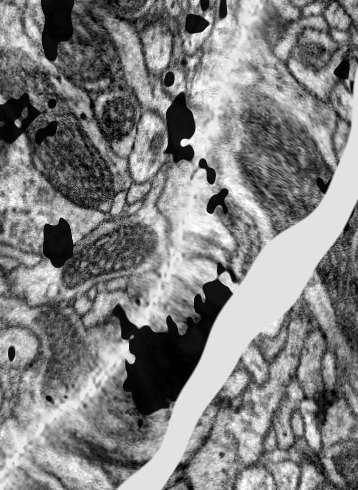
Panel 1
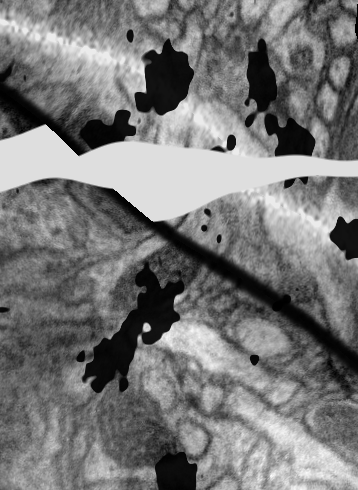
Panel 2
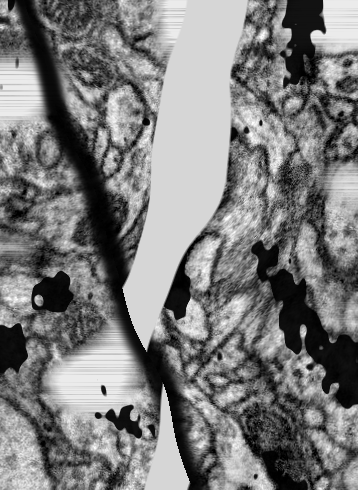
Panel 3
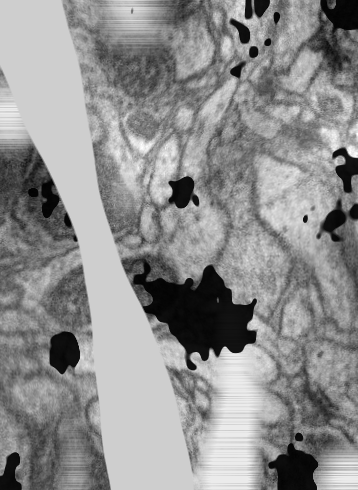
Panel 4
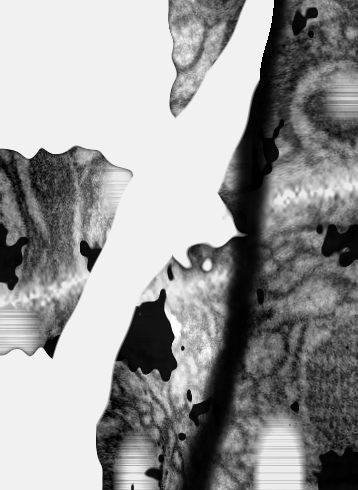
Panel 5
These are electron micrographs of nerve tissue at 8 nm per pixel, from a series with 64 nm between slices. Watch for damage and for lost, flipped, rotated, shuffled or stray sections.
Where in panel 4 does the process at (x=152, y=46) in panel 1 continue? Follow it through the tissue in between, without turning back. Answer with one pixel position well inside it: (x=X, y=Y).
(x=193, y=48)

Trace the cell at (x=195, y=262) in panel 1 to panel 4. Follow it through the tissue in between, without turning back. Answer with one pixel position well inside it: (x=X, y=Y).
(x=262, y=368)

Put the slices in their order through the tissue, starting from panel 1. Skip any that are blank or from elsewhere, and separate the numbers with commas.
1, 5, 3, 2, 4

